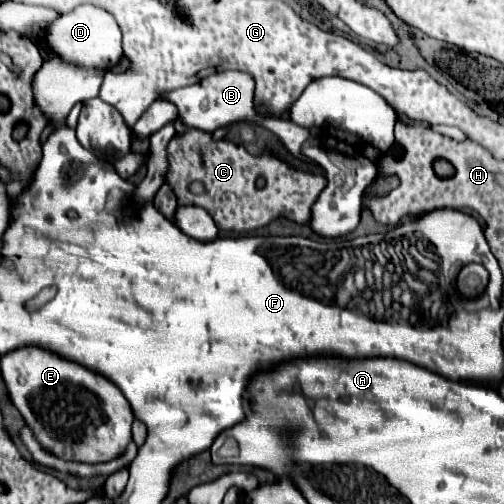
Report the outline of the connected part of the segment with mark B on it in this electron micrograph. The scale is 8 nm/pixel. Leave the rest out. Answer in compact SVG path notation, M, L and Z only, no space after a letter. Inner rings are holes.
M227 70L213 74L209 78L203 78L199 84L187 86L187 88L177 88L175 92L167 94L167 100L173 102L179 110L179 118L183 124L199 130L217 130L219 126L227 126L235 120L251 120L255 118L253 110L253 86L255 82L247 72L237 72L237 70Z

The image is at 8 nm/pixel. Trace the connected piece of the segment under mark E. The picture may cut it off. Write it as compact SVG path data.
M23 346L7 352L1 358L1 374L13 404L19 408L29 428L37 434L37 440L59 458L77 460L77 462L107 462L119 456L129 444L131 422L133 422L133 412L129 408L129 402L123 396L123 392L99 372L91 372L89 368L73 360L67 360L51 350L45 350L41 346Z

